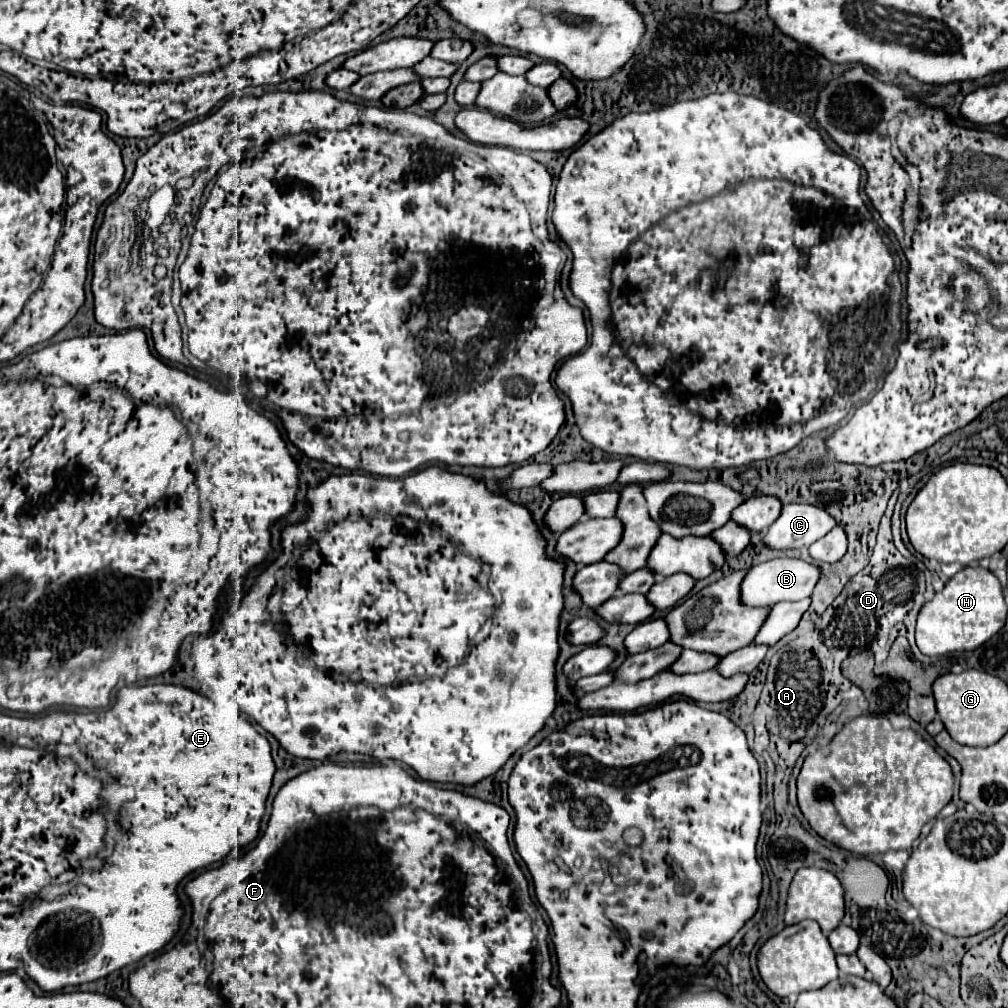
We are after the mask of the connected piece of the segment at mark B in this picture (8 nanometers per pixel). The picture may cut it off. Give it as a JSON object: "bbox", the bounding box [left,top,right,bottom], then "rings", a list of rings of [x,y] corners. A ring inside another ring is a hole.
{"bbox":[741,558,819,608],"rings":[[[775,558],[769,562],[763,562],[759,566],[753,566],[743,582],[741,582],[741,600],[745,602],[745,606],[761,606],[761,608],[771,608],[777,602],[789,600],[789,602],[797,602],[807,598],[817,580],[819,580],[819,568],[815,564],[809,564],[805,560],[797,560],[797,558]]]}

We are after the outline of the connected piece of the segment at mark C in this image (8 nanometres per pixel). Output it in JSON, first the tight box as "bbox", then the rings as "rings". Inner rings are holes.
{"bbox":[763,504,835,550],"rings":[[[785,504],[779,518],[769,526],[763,544],[769,550],[791,550],[811,546],[835,528],[833,516],[811,504]]]}

